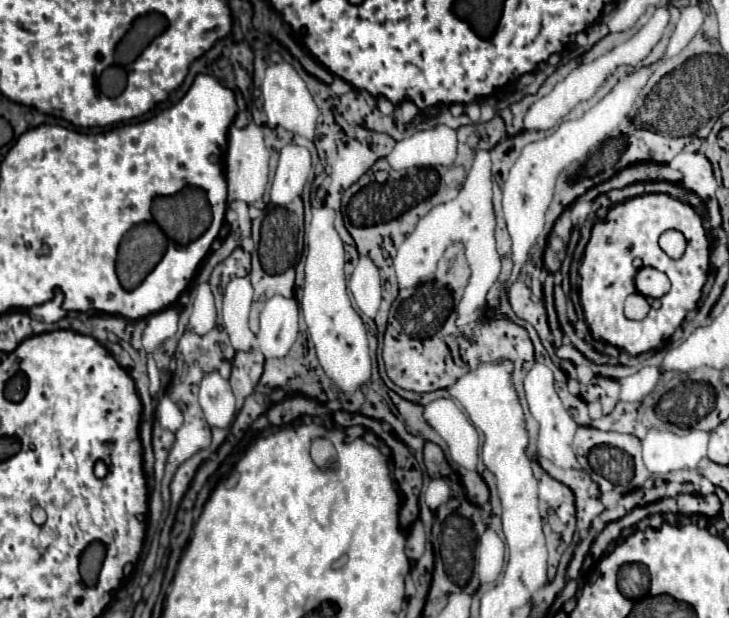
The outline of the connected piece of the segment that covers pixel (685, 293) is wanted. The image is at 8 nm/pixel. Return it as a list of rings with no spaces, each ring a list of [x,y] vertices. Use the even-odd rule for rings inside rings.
[[[644,194],[644,196],[624,200],[618,206],[612,206],[608,210],[606,218],[600,220],[598,224],[594,224],[592,238],[586,246],[582,266],[578,270],[580,272],[580,302],[582,302],[582,308],[584,308],[586,322],[592,330],[592,336],[598,338],[598,340],[604,340],[604,342],[608,342],[616,348],[622,348],[622,350],[630,352],[632,356],[638,356],[642,352],[650,352],[660,344],[662,338],[670,338],[670,334],[674,334],[674,330],[682,324],[686,314],[698,306],[702,296],[702,286],[708,280],[708,268],[710,268],[708,246],[710,244],[708,244],[708,236],[706,236],[706,230],[702,226],[700,214],[690,204],[686,204],[678,198],[672,198],[668,194]],[[672,228],[680,230],[686,238],[686,252],[682,254],[680,260],[672,260],[658,246],[660,234],[666,232],[666,230],[672,230]],[[636,257],[641,258],[644,266],[653,267],[664,272],[670,278],[670,284],[672,284],[670,292],[666,296],[662,296],[662,306],[658,310],[652,308],[652,312],[648,312],[648,316],[644,320],[628,320],[622,312],[624,300],[632,292],[632,286],[634,286],[636,268],[632,266],[632,260]]]

